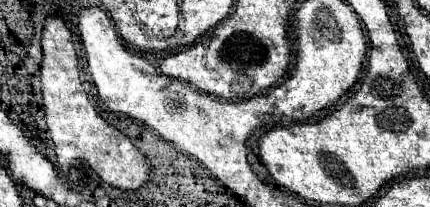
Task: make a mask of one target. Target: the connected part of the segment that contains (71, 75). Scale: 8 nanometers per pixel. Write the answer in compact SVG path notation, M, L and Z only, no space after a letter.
M50 16L44 22L42 30L42 64L40 64L40 82L42 82L42 106L46 112L46 124L52 134L58 168L62 174L68 174L68 168L76 162L86 162L104 182L120 190L138 190L148 182L150 164L140 154L140 150L114 126L106 124L100 114L90 104L78 74L78 58L74 50L72 34L66 28L64 20Z

